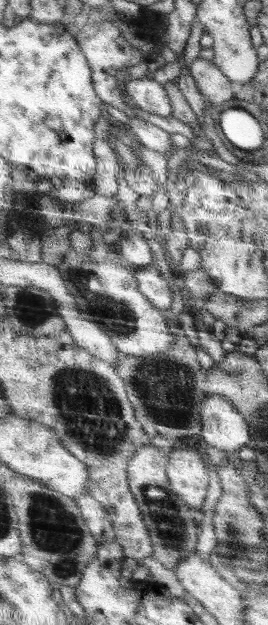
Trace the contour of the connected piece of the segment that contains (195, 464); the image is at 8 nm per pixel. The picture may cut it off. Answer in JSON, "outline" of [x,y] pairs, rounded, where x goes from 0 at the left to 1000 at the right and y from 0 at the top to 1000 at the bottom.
{"outline":[[[660,717],[634,722],[627,762],[649,786],[679,792],[705,810],[750,816],[776,795],[784,757],[772,731],[731,718]]]}

